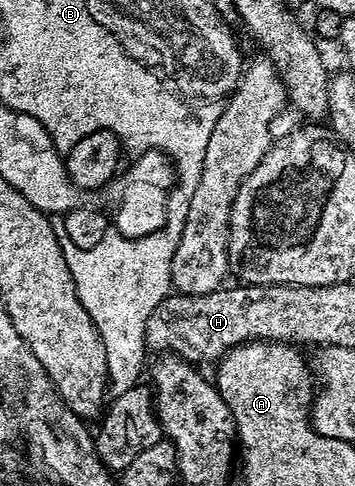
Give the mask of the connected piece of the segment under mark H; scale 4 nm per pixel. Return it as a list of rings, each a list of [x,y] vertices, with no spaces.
[[[251,284],[248,289],[220,287],[196,297],[168,295],[145,323],[144,346],[150,352],[174,355],[188,363],[215,363],[237,345],[252,339],[275,339],[278,333],[284,342],[299,347],[315,345],[311,337],[319,337],[319,333],[311,333],[315,329],[311,325],[311,301],[315,301],[311,286]]]

